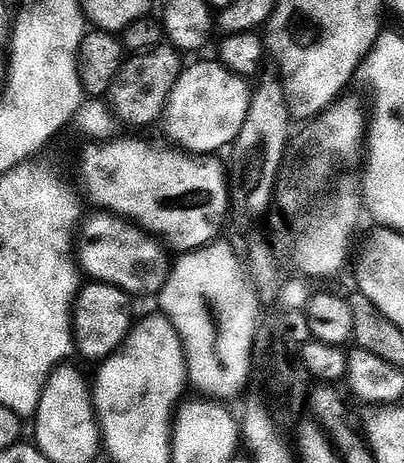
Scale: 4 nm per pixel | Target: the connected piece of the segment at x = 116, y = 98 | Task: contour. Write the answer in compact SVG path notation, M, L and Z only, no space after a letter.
M169 43L130 56L109 94L116 118L133 127L145 127L162 118L169 95L185 68L184 56Z

